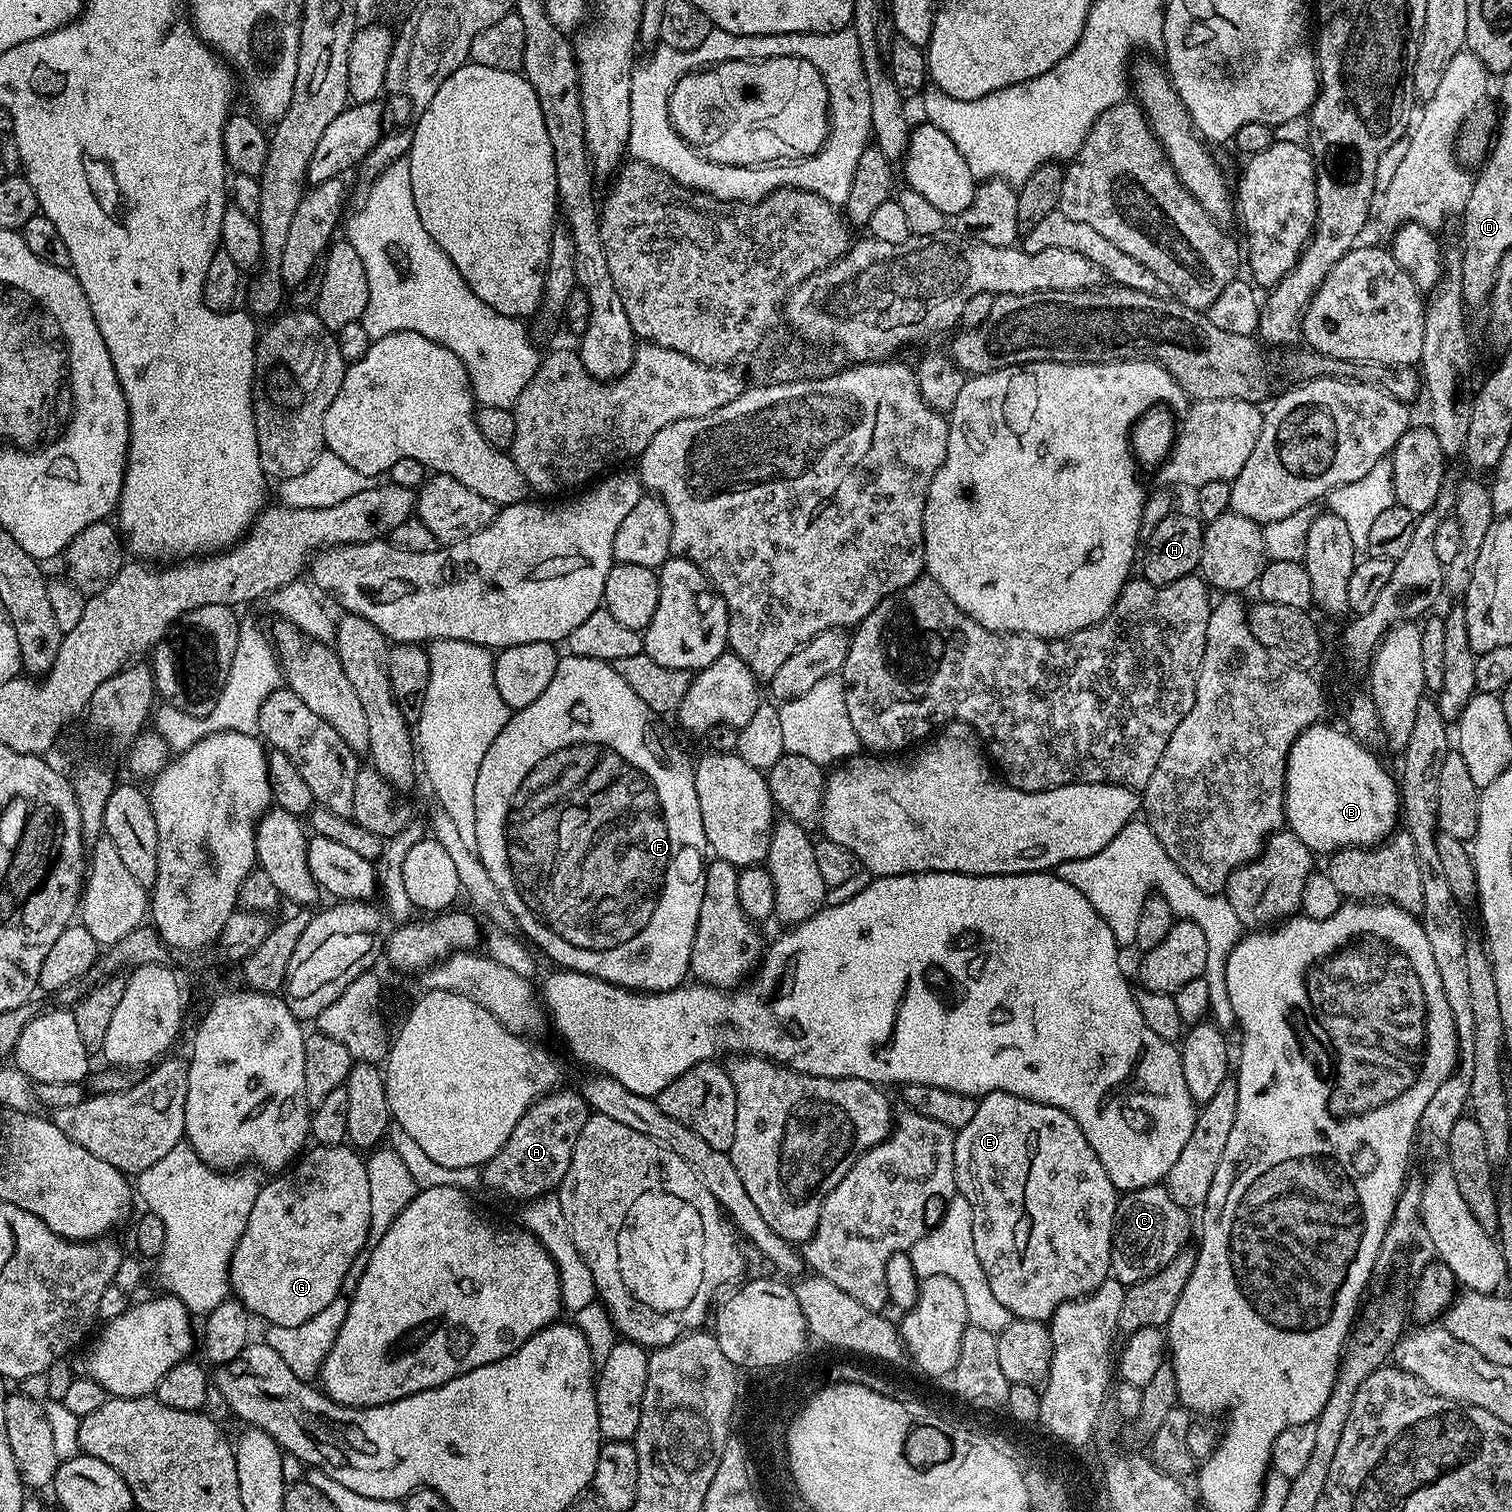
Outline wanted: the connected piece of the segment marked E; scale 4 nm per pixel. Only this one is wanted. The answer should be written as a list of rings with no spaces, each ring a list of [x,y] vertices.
[[[1009,1092],[983,1093],[974,1110],[974,1118],[970,1118],[970,1122],[966,1122],[966,1126],[956,1132],[954,1174],[957,1193],[966,1197],[974,1210],[974,1250],[978,1254],[978,1262],[982,1262],[982,1270],[990,1282],[990,1290],[994,1290],[994,1298],[998,1298],[998,1302],[1002,1302],[1002,1306],[1006,1306],[1015,1319],[1051,1321],[1058,1306],[1068,1300],[1088,1295],[1101,1282],[1109,1279],[1112,1271],[1112,1232],[1116,1228],[1118,1193],[1110,1174],[1106,1174],[1106,1166],[1102,1166],[1090,1142],[1086,1142],[1086,1134],[1082,1134],[1078,1122],[1074,1122],[1070,1114],[1066,1114],[1061,1108]]]

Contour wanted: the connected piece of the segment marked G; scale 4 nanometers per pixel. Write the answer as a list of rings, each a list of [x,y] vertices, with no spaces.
[[[344,1144],[316,1146],[313,1149],[313,1152],[305,1151],[291,1167],[273,1175],[276,1177],[269,1184],[267,1181],[261,1187],[258,1198],[254,1198],[254,1210],[250,1210],[246,1230],[232,1255],[232,1264],[228,1267],[228,1283],[235,1299],[241,1302],[253,1317],[261,1316],[262,1319],[268,1320],[269,1325],[302,1326],[302,1322],[310,1322],[310,1318],[314,1318],[314,1314],[326,1310],[326,1306],[330,1306],[330,1302],[334,1302],[334,1298],[341,1295],[344,1279],[353,1271],[352,1263],[355,1262],[356,1255],[360,1251],[362,1251],[361,1253],[365,1251],[368,1241],[368,1231],[370,1230],[370,1178],[366,1178],[365,1159],[357,1152],[357,1149]]]

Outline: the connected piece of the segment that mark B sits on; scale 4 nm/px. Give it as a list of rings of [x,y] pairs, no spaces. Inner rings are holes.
[[[1327,722],[1312,724],[1307,728],[1300,737],[1292,744],[1292,749],[1288,755],[1288,769],[1284,775],[1284,814],[1286,817],[1287,827],[1298,837],[1303,844],[1312,849],[1313,853],[1331,854],[1337,848],[1351,848],[1353,846],[1371,846],[1380,843],[1381,840],[1387,840],[1393,832],[1397,831],[1399,821],[1402,816],[1402,805],[1400,802],[1400,789],[1397,781],[1387,772],[1386,769],[1380,765],[1380,760],[1371,752],[1371,747],[1365,746],[1361,741],[1357,740],[1355,736],[1349,734],[1347,731],[1341,730],[1339,732],[1336,728],[1331,728]]]

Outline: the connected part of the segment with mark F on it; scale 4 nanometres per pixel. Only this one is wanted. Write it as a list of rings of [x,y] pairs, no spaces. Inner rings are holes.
[[[571,654],[561,655],[558,666],[554,670],[554,678],[550,678],[550,686],[546,686],[546,690],[542,690],[542,694],[538,694],[538,698],[534,698],[534,702],[530,702],[530,706],[517,708],[509,715],[506,726],[502,726],[502,734],[498,734],[498,738],[494,738],[494,742],[490,742],[490,750],[486,750],[486,758],[482,758],[482,770],[478,770],[478,782],[474,782],[475,852],[480,856],[482,865],[486,866],[486,870],[490,874],[490,882],[494,882],[494,886],[498,886],[498,894],[502,894],[502,902],[506,902],[517,929],[521,933],[524,931],[525,934],[523,933],[523,935],[533,945],[536,943],[556,963],[553,965],[569,972],[581,972],[587,976],[597,976],[600,980],[606,981],[607,984],[616,984],[620,988],[630,988],[637,992],[668,992],[671,988],[681,987],[690,972],[690,954],[694,946],[694,934],[698,926],[698,910],[702,910],[702,894],[704,893],[704,869],[706,867],[704,852],[706,856],[709,846],[702,826],[702,810],[698,806],[698,790],[696,789],[696,774],[693,765],[687,764],[674,749],[668,748],[667,742],[660,737],[660,732],[652,720],[655,720],[654,713],[648,709],[646,702],[642,702],[642,698],[638,698],[638,694],[634,694],[634,690],[630,690],[630,686],[626,686],[626,678],[622,678],[622,674],[618,674],[616,667],[609,661],[582,658]]]

